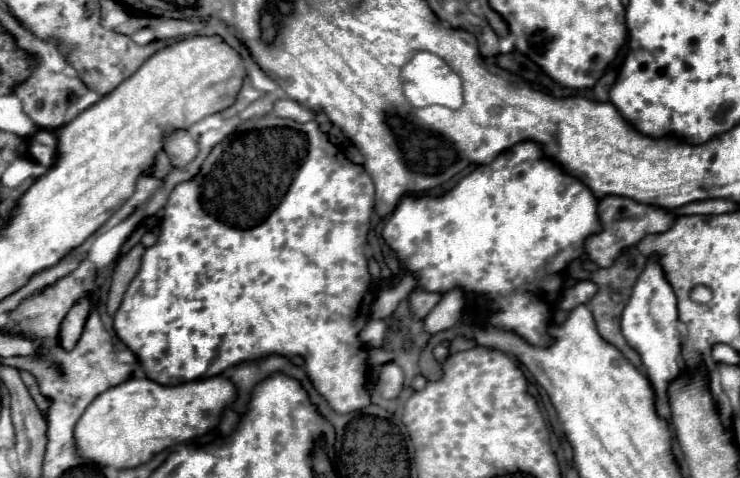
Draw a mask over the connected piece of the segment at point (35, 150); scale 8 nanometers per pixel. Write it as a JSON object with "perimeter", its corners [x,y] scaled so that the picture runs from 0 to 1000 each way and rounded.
{"perimeter":[[[54,274],[38,287],[38,316],[49,341],[68,349],[73,341],[73,316],[78,316],[78,287],[70,274]]]}

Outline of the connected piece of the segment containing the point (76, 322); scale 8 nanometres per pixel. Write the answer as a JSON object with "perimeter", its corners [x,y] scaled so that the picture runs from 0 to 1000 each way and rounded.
{"perimeter":[[[114,626],[114,630],[103,634],[95,646],[95,655],[89,659],[89,667],[84,676],[84,697],[81,697],[81,713],[84,713],[86,730],[97,730],[103,722],[103,713],[108,709],[116,663],[119,663],[119,646],[122,646],[122,634]]]}

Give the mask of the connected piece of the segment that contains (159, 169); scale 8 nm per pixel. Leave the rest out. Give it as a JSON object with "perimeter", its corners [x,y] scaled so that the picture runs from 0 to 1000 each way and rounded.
{"perimeter":[[[216,316],[214,328],[211,328],[211,341],[208,341],[208,370],[214,370],[214,374],[224,374],[227,362],[230,362],[230,354],[232,354],[230,328],[227,328],[222,316]]]}

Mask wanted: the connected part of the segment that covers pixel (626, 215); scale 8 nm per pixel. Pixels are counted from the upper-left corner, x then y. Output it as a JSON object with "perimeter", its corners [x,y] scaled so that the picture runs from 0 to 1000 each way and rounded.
{"perimeter":[[[822,408],[822,412],[811,416],[808,450],[811,450],[816,483],[797,492],[792,500],[792,529],[808,559],[824,559],[843,521],[859,517],[873,492],[886,492],[886,487],[903,483],[914,458],[914,450],[908,450],[897,433],[889,437],[884,429],[870,429],[870,425],[862,425],[857,416],[832,412],[832,408]]]}

